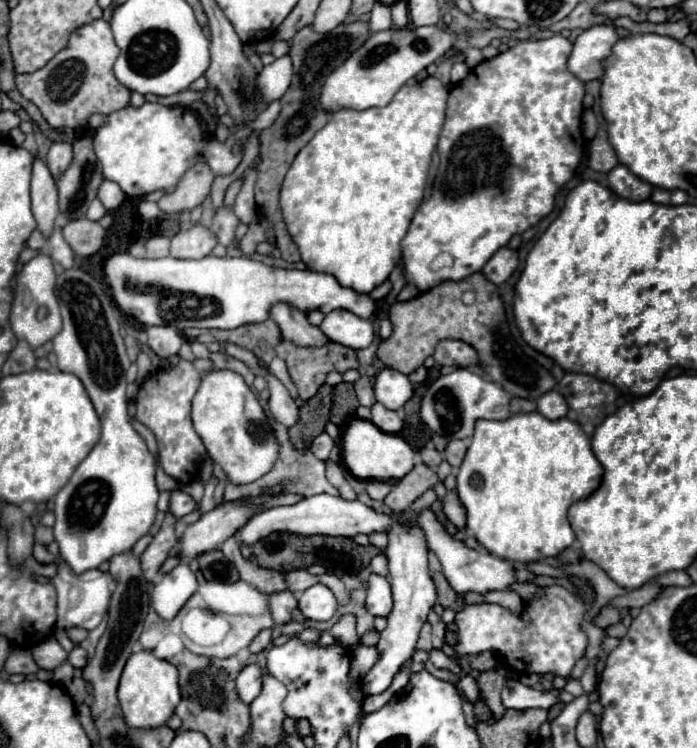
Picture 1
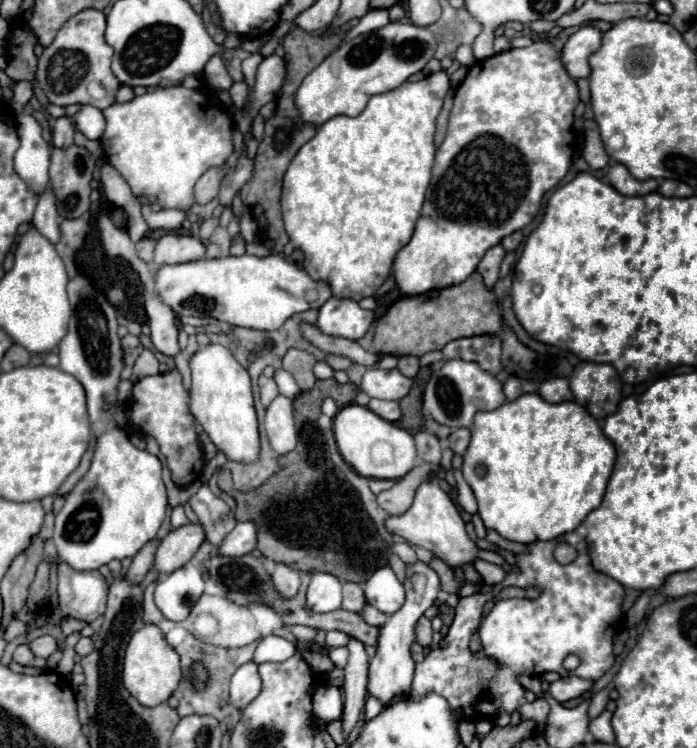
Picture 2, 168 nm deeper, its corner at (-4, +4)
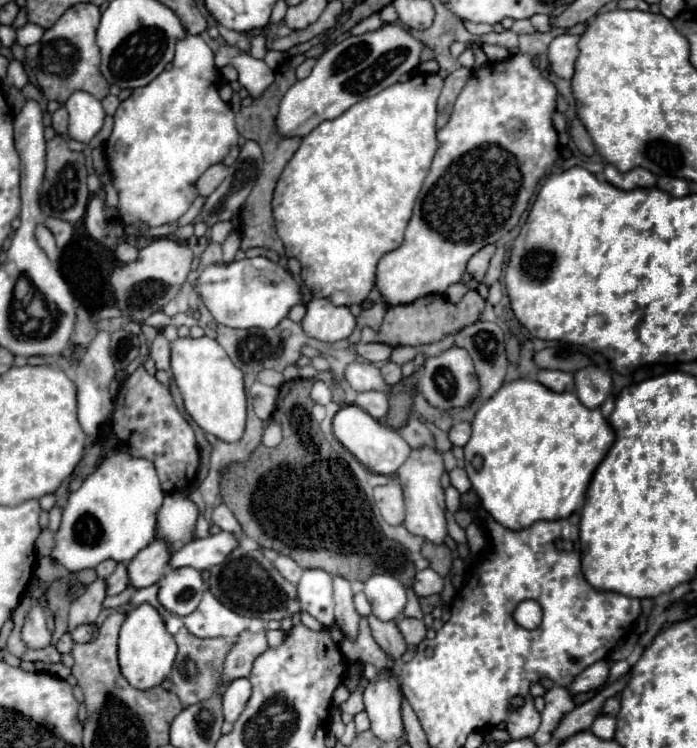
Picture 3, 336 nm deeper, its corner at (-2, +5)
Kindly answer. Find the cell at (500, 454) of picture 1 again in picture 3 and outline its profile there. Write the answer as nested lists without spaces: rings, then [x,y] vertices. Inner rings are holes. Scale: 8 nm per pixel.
[[[517,379],[503,385],[471,421],[473,435],[465,445],[465,471],[485,511],[503,527],[519,531],[535,521],[567,519],[585,505],[585,487],[615,443],[615,433],[599,409],[587,409],[575,393],[553,393],[537,381]]]

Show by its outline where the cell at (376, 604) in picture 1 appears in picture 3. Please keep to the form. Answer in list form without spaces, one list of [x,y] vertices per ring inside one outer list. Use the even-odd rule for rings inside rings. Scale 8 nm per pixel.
[[[371,575],[365,581],[365,595],[373,607],[373,615],[381,621],[393,621],[407,603],[405,587],[393,575]]]

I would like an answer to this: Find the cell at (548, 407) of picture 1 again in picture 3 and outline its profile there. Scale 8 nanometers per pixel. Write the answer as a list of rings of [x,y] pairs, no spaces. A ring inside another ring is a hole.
[[[541,369],[537,375],[537,381],[551,391],[575,391],[573,385],[573,373],[565,371],[551,371],[551,369]]]

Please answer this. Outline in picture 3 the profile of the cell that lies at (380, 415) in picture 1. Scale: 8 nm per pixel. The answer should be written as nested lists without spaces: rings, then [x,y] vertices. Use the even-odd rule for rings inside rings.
[[[377,391],[359,393],[355,405],[365,409],[375,419],[383,419],[389,413],[389,397],[385,393],[377,393]]]

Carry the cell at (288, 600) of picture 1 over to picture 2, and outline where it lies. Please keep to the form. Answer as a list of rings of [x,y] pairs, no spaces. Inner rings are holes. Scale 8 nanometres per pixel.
[[[277,564],[273,574],[271,574],[271,578],[273,578],[273,584],[275,584],[277,592],[281,596],[287,596],[287,598],[295,596],[297,590],[299,590],[299,584],[301,584],[299,572],[289,568],[289,566],[285,566],[285,564]]]

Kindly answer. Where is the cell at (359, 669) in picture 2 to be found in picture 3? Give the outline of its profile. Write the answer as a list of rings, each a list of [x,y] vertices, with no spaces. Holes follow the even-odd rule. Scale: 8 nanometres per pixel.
[[[333,577],[333,589],[335,589],[335,623],[343,631],[345,639],[357,639],[361,617],[353,605],[351,585],[343,577]]]

